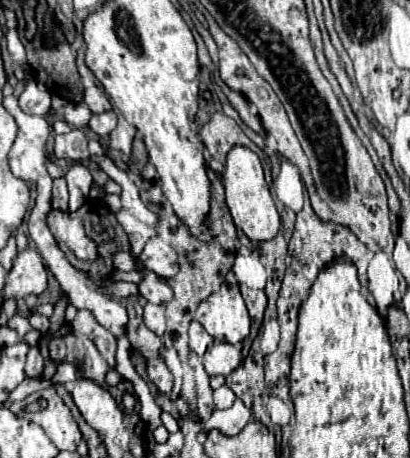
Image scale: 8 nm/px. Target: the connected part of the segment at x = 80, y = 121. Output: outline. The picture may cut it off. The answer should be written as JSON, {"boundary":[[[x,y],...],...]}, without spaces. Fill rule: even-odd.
{"boundary":[[[68,103],[62,109],[62,119],[70,125],[70,127],[78,127],[84,129],[88,127],[88,121],[92,117],[92,111],[84,105],[84,103]]]}

